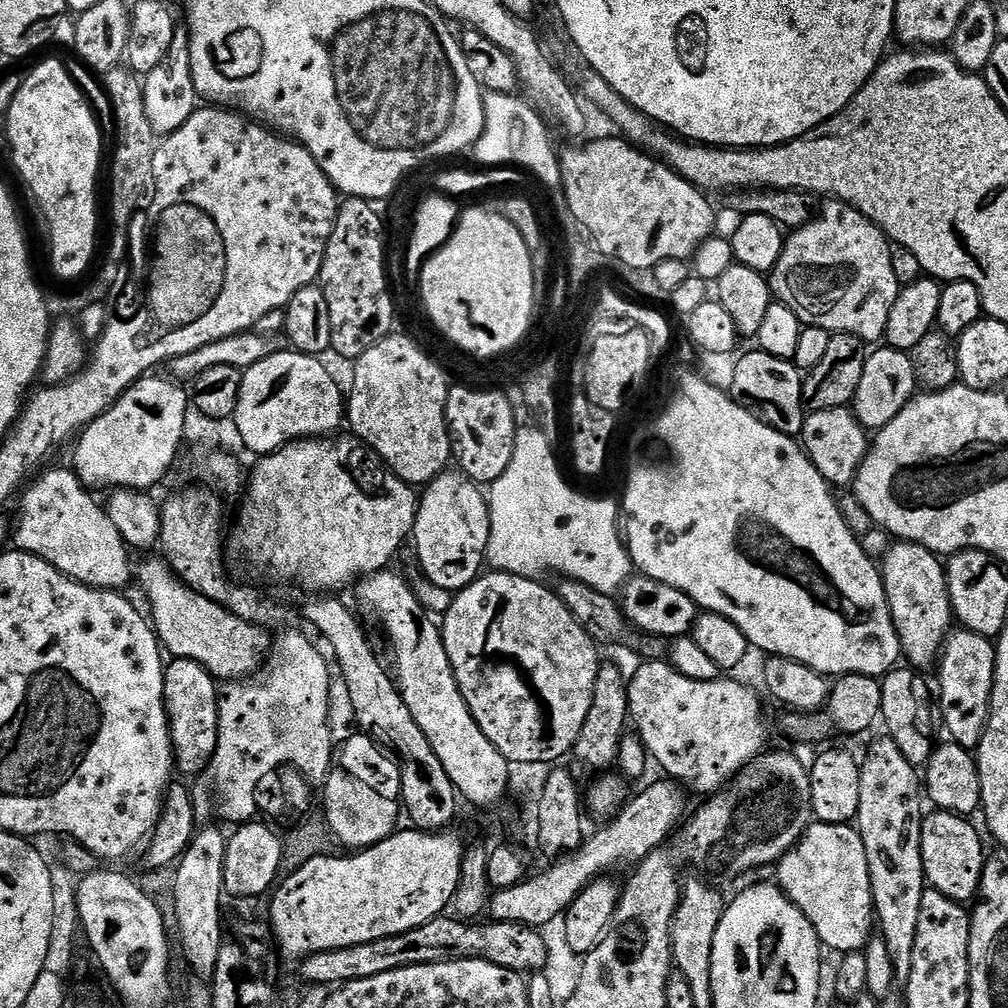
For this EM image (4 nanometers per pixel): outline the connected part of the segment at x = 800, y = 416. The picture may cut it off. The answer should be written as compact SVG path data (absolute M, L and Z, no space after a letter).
M753 350L733 366L732 381L726 384L726 391L733 402L757 416L763 424L796 438L804 431L806 413L802 406L803 385L801 369L793 361L774 358L765 352Z

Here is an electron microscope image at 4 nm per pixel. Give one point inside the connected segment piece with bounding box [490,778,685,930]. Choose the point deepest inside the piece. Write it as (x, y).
(639, 828)

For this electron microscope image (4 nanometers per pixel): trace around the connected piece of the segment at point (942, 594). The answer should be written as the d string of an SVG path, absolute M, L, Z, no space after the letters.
M896 542L882 557L882 575L903 659L916 670L931 664L933 667L954 624L948 577L941 557L917 544Z

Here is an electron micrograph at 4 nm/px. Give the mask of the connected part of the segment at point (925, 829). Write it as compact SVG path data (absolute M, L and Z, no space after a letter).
M932 810L920 825L920 849L925 881L938 889L946 898L968 902L977 895L980 875L984 873L986 855L984 844L976 833L972 820L952 812Z

